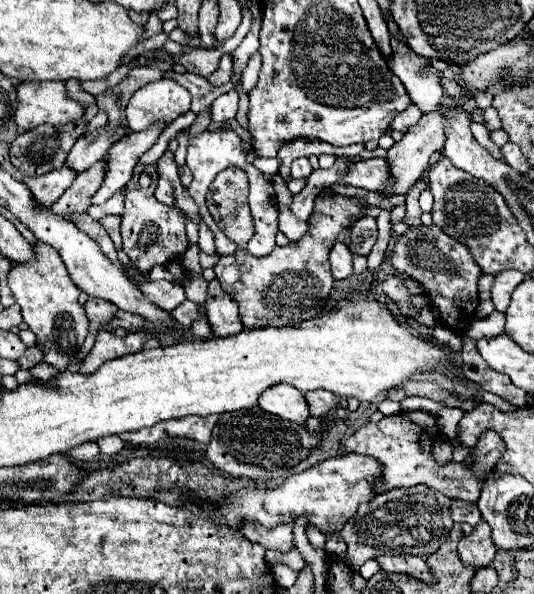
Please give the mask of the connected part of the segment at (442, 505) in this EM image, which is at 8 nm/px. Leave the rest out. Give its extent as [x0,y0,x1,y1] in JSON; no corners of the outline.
[340,484,454,572]

